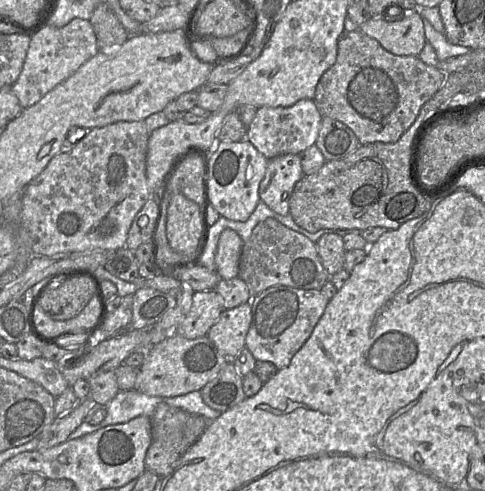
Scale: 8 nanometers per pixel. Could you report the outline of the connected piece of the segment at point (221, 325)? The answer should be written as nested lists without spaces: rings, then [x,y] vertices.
[[[251,301],[225,309],[209,329],[207,337],[227,358],[234,359],[246,346],[251,321]]]

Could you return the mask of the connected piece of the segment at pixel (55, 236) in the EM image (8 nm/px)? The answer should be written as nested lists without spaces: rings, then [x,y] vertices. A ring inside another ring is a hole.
[[[162,111],[145,120],[119,121],[93,128],[76,144],[66,144],[44,170],[21,191],[23,227],[32,237],[34,256],[108,251],[126,246],[132,221],[151,198],[147,185],[146,156],[149,135],[170,121]]]

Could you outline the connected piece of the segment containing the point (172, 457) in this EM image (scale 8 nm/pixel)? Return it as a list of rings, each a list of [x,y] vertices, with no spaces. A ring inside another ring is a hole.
[[[166,403],[158,404],[157,407],[155,408],[153,414],[151,415],[151,426],[152,426],[152,429],[151,429],[151,444],[150,444],[150,446],[149,446],[147,452],[146,452],[146,455],[145,455],[145,467],[146,467],[146,469],[150,470],[152,472],[155,472],[158,475],[162,475],[162,474],[167,473],[170,466],[172,466],[173,463],[175,463],[178,459],[180,459],[191,448],[191,446],[201,437],[201,435],[204,433],[206,428],[209,426],[211,421],[214,421],[214,420],[206,419],[202,415],[194,414],[194,413],[182,410],[180,408],[170,406]]]

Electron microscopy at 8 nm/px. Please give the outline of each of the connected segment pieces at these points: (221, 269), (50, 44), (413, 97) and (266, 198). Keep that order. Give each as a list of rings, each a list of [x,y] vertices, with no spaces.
[[[225,229],[219,238],[215,270],[221,279],[232,279],[239,276],[239,263],[244,241],[231,229]]]
[[[75,18],[60,28],[48,25],[32,36],[22,71],[11,85],[21,106],[29,108],[36,104],[98,52],[96,34],[90,20]]]
[[[360,29],[351,32],[344,30],[338,41],[336,62],[322,75],[314,102],[323,117],[338,120],[350,128],[360,145],[394,143],[412,125],[421,107],[443,86],[446,76],[439,67],[425,64],[418,56],[397,56],[390,53]]]
[[[287,154],[269,159],[259,186],[260,200],[277,214],[289,215],[292,192],[304,175],[300,155]]]

